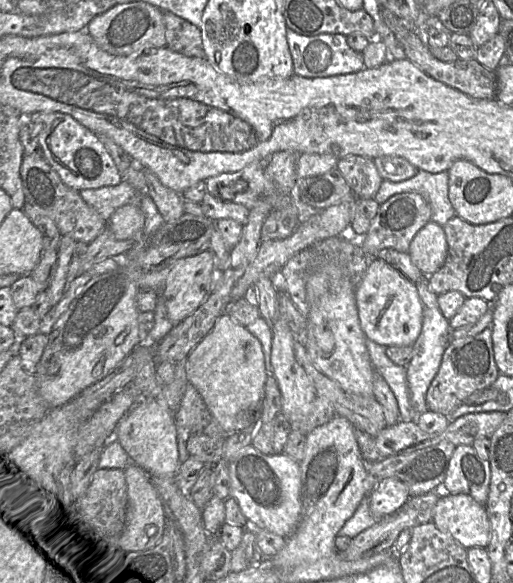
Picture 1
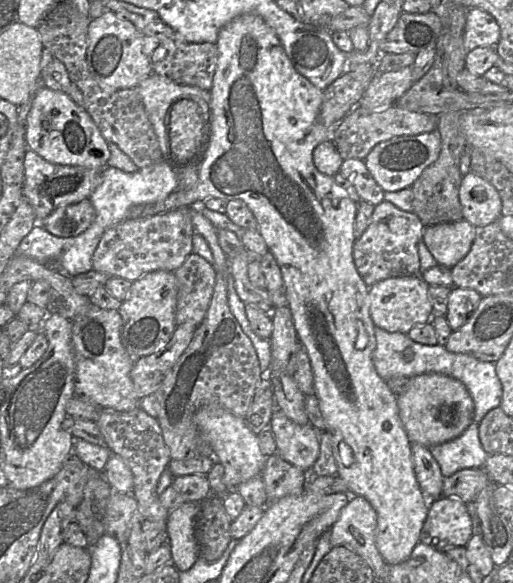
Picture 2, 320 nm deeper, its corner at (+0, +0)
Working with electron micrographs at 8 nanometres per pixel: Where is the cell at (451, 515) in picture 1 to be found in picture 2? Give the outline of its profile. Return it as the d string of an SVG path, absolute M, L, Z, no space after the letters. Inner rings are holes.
M452 497L429 500L420 542L440 551L466 547L473 535L471 507Z

